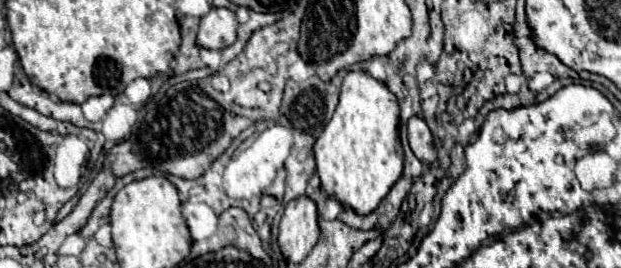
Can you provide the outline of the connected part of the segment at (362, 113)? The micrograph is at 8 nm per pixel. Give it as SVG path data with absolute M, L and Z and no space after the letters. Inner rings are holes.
M363 70L347 72L337 110L313 148L323 190L359 214L375 210L403 172L403 152L399 148L397 128L399 104L389 88Z

